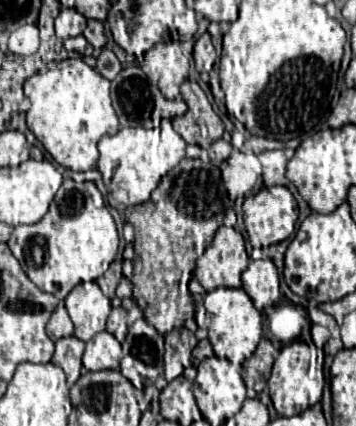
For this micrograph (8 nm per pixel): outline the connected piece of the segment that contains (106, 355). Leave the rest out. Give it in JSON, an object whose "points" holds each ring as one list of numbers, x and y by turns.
{"points":[[102,331,86,343,82,363,88,371,102,371,102,369,118,369,120,359,122,349,118,339,108,331]]}

